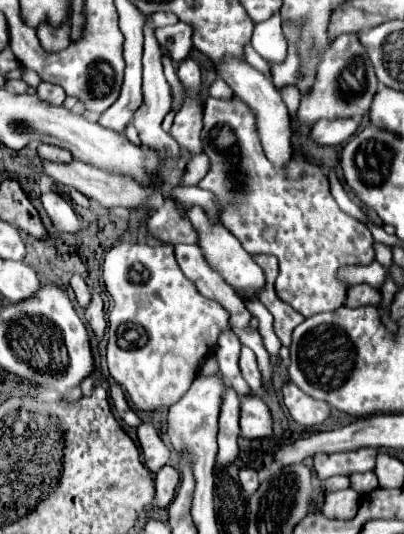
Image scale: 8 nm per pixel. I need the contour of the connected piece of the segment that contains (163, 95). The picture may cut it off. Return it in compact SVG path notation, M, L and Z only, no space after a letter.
M146 18L146 26L144 26L144 84L142 84L142 88L144 88L144 102L138 108L138 112L134 114L134 122L132 124L138 130L142 144L146 144L148 148L156 148L158 150L160 160L176 158L180 154L178 142L174 142L174 138L160 128L164 116L170 112L172 92L170 92L170 86L168 86L168 82L166 82L164 74L162 74L162 48L160 48L160 44L154 38L154 30L152 30L148 18Z

